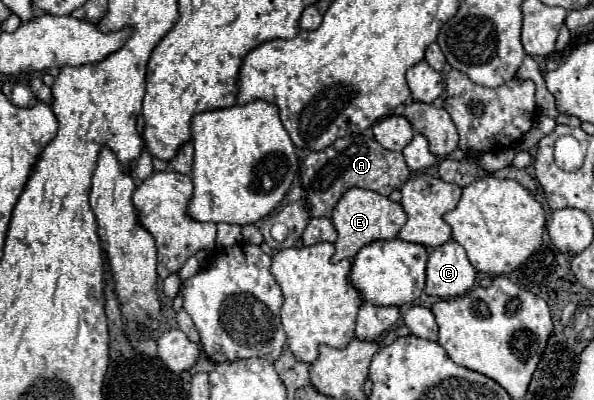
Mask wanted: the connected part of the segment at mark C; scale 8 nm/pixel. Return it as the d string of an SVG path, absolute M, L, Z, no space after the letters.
M450 239L432 249L426 267L424 291L440 299L458 297L476 285L476 277L478 271L468 261L464 247Z

